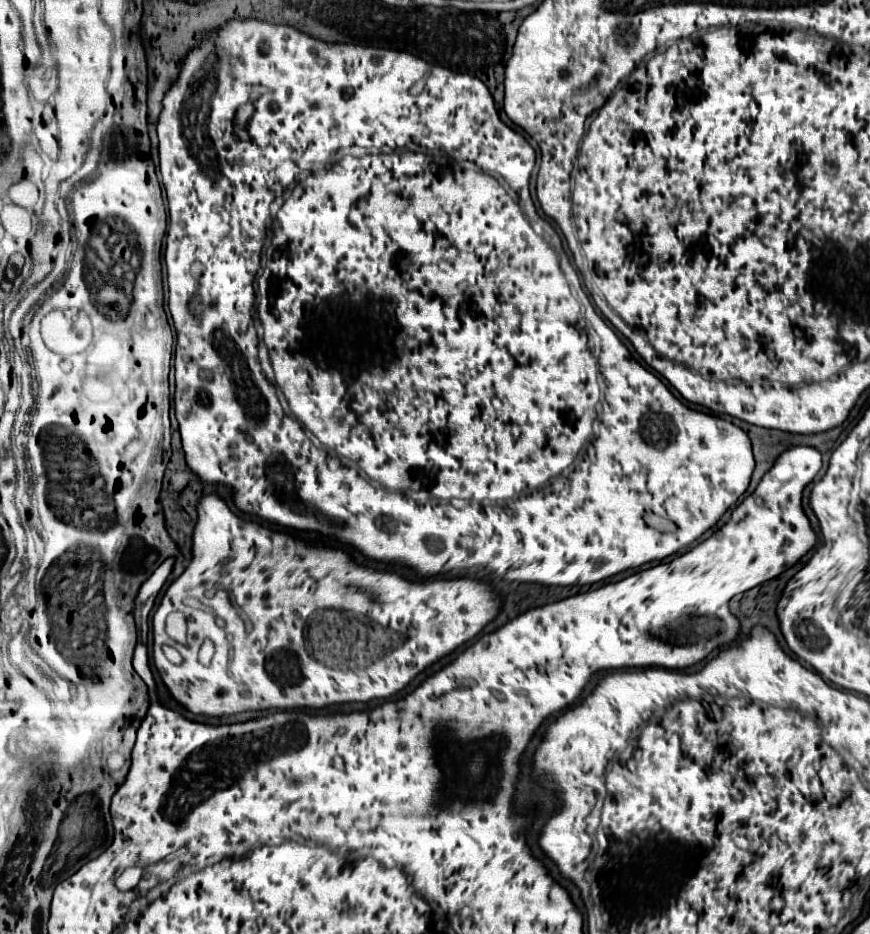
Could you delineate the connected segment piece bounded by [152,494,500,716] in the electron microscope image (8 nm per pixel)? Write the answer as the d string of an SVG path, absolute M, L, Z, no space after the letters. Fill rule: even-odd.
M212 494L198 504L190 568L169 586L153 615L153 660L172 696L194 714L226 716L260 708L322 708L340 702L368 702L400 692L420 670L472 640L496 616L498 608L500 600L484 582L470 578L412 582L394 572L358 566L338 546L324 546L322 542L306 544L272 532L268 526L260 526L232 512L224 500ZM194 586L210 586L226 592L252 622L250 636L254 638L252 654L256 658L256 670L254 678L242 678L244 682L236 684L236 688L242 688L240 692L220 692L210 680L188 680L188 666L172 664L162 652L162 644L172 644L164 632L164 618L168 612L180 610L182 598L194 597Z

